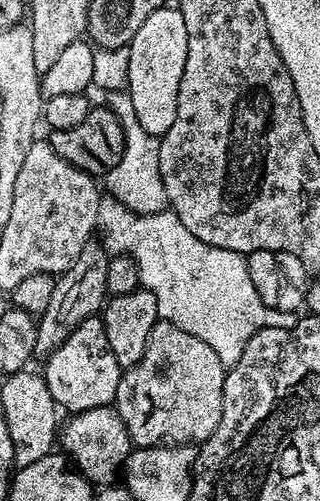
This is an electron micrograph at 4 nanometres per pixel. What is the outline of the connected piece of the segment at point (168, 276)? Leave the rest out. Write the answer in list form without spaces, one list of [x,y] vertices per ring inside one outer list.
[[[106,195],[98,208],[97,228],[107,253],[128,256],[136,263],[141,288],[156,295],[159,318],[180,327],[180,331],[188,331],[188,335],[196,335],[196,339],[204,339],[204,343],[208,343],[208,347],[220,355],[220,363],[226,370],[240,363],[240,355],[244,355],[244,347],[252,335],[268,327],[291,329],[296,327],[300,319],[297,313],[281,313],[273,305],[260,303],[260,295],[256,295],[256,287],[252,287],[252,278],[248,276],[245,256],[231,249],[212,247],[196,239],[196,235],[192,235],[192,231],[188,231],[188,227],[184,227],[184,223],[180,223],[172,211],[134,214],[114,197]]]

